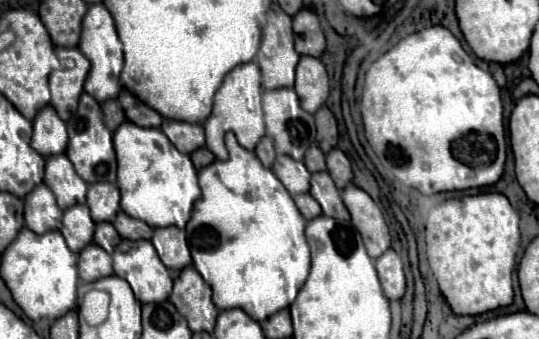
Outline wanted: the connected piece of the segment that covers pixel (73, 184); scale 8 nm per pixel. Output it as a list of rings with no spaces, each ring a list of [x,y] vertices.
[[[65,153],[47,157],[43,183],[55,193],[57,205],[61,205],[61,209],[67,209],[69,205],[85,203],[87,183],[77,175]]]

